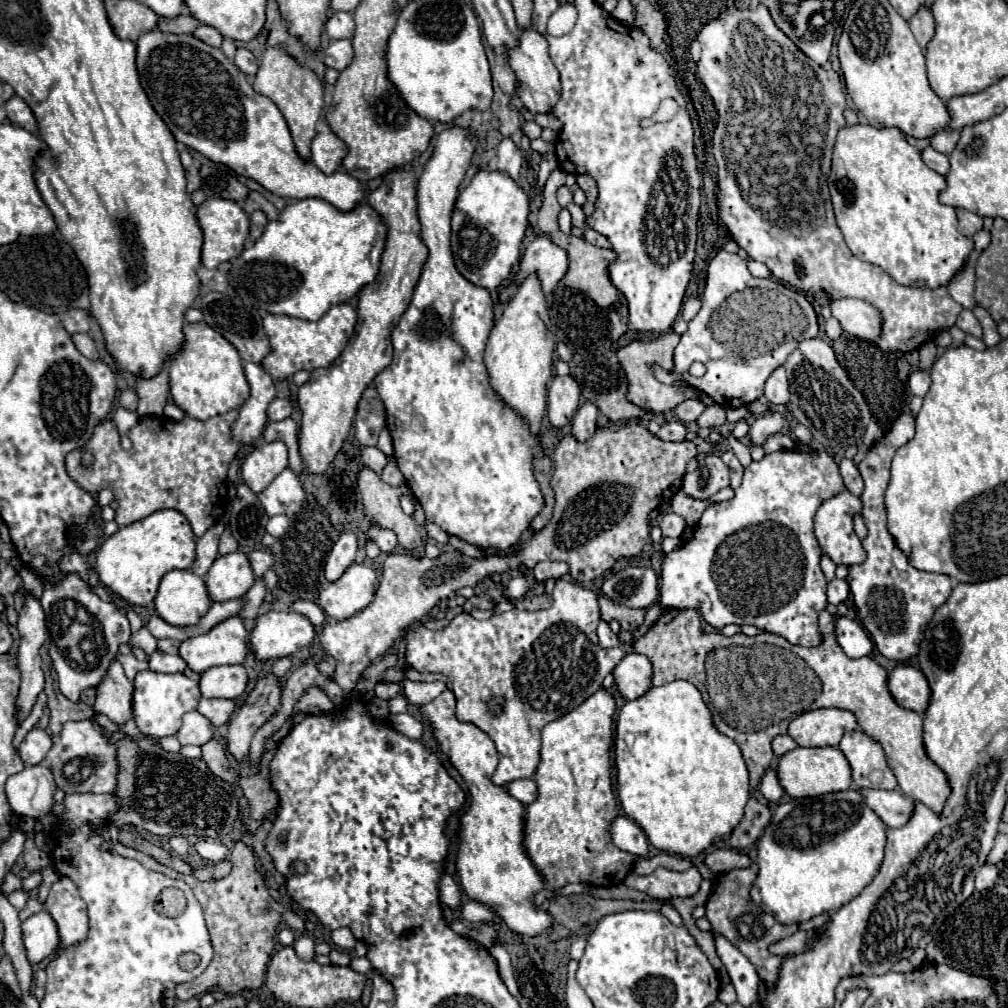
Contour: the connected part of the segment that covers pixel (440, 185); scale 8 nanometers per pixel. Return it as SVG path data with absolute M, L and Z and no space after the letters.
M452 125L450 129L444 129L438 135L438 139L436 139L432 157L428 159L428 163L424 165L422 175L418 177L418 183L416 183L416 201L418 201L418 219L420 219L420 227L422 227L420 229L420 237L422 237L422 241L428 247L428 259L426 259L426 263L422 267L422 273L420 273L420 279L418 279L418 283L414 287L412 301L410 301L406 313L402 315L400 323L392 331L392 347L394 347L392 363L390 363L390 367L386 367L384 371L380 371L376 375L374 387L380 393L380 397L384 401L384 407L386 407L388 431L390 431L392 443L394 443L394 459L396 459L402 475L406 477L406 483L412 489L414 497L422 505L422 509L426 513L426 519L430 519L432 523L440 525L448 535L456 535L456 537L460 537L460 539L464 539L464 541L468 541L472 545L478 545L482 549L492 547L496 551L508 551L508 549L514 549L520 543L522 531L530 527L530 521L536 517L536 513L544 505L544 497L540 495L538 481L534 479L534 473L532 473L532 457L538 451L540 439L534 437L528 431L528 425L524 423L524 419L520 419L512 409L504 407L504 403L500 403L500 399L496 399L496 393L492 391L492 387L488 383L488 373L484 371L484 359L482 359L482 355L484 355L484 347L486 347L486 341L488 341L488 333L490 333L490 329L494 325L492 297L490 297L488 289L478 287L478 285L470 283L468 279L464 279L460 275L460 271L454 265L452 251L450 251L450 217L452 217L452 211L454 211L454 203L456 203L456 195L458 195L458 185L460 185L460 181L462 181L462 177L464 177L464 173L466 173L466 169L470 165L470 157L474 153L476 145L478 145L478 137L474 135L472 129L462 127L462 125Z

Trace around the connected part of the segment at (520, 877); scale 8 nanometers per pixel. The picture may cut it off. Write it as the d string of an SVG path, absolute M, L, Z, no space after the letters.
M444 691L438 699L420 707L420 715L428 721L434 739L452 767L462 775L468 787L468 805L460 817L458 837L458 855L456 855L456 873L464 893L490 905L498 917L516 933L522 935L540 935L550 929L552 917L548 911L536 911L530 897L544 887L544 879L536 875L536 867L528 863L524 847L520 843L520 811L524 805L518 799L512 799L504 787L496 787L490 781L492 771L498 765L498 751L484 731L472 723L460 723L456 719L456 699L452 691Z

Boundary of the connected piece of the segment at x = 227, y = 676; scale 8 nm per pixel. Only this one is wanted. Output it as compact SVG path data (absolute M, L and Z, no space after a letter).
M218 665L200 673L200 693L208 699L238 699L246 689L246 669L242 665Z

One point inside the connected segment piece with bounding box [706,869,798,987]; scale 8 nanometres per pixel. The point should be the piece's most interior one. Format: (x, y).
(732, 913)

